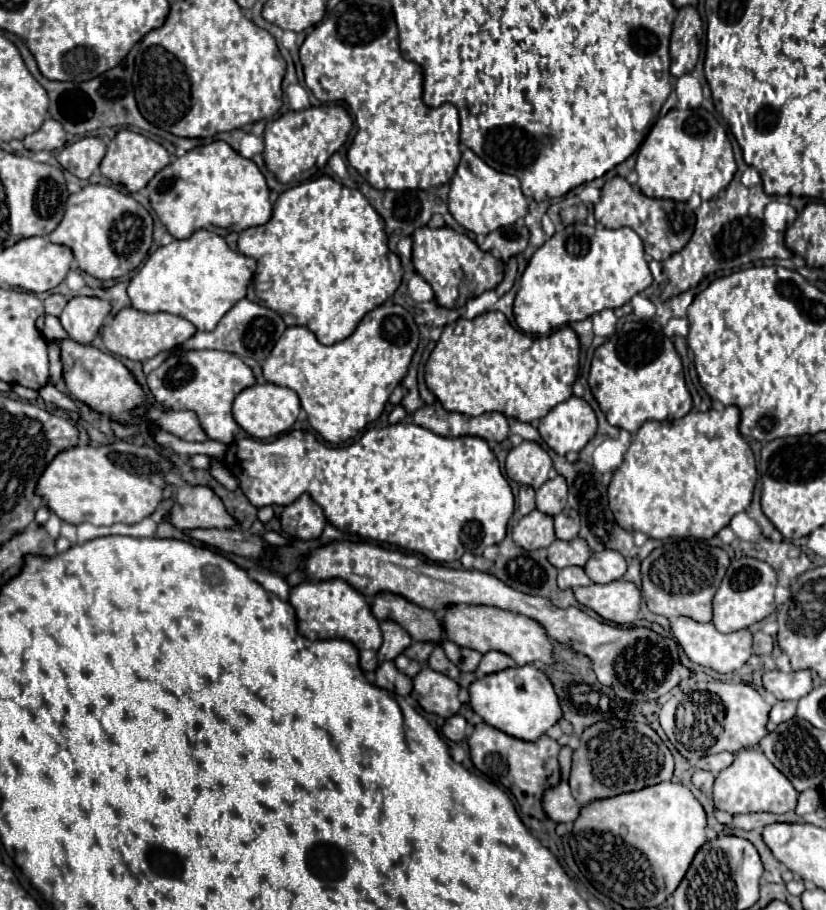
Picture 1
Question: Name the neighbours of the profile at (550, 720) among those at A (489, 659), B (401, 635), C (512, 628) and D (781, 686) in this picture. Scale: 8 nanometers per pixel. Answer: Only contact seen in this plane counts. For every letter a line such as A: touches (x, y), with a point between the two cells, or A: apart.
A: touches (497, 671)
B: apart
C: touches (531, 663)
D: apart

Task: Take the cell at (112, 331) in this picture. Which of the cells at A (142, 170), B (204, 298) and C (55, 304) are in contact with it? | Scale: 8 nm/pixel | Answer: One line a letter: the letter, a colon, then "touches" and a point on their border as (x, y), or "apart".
A: apart
B: touches (167, 313)
C: apart

